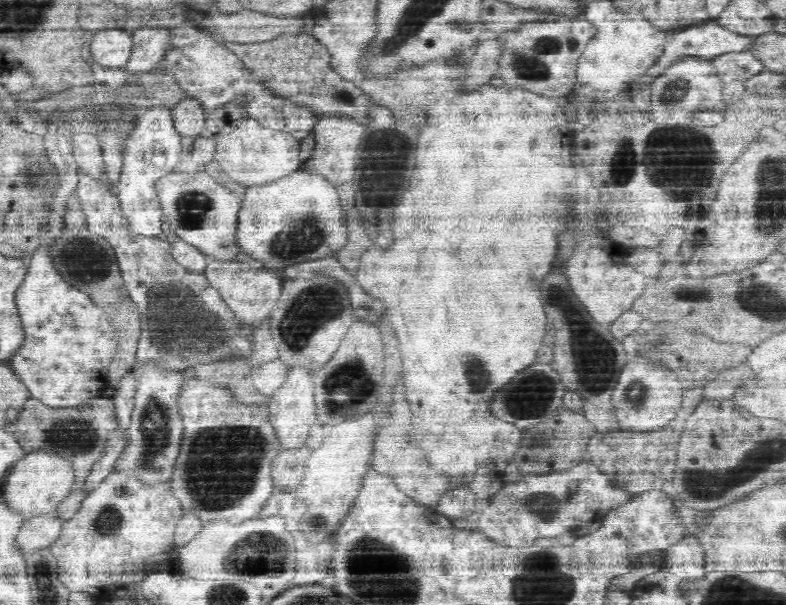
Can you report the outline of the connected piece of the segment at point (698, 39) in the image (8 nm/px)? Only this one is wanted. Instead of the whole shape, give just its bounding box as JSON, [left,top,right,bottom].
[644,24,758,80]

